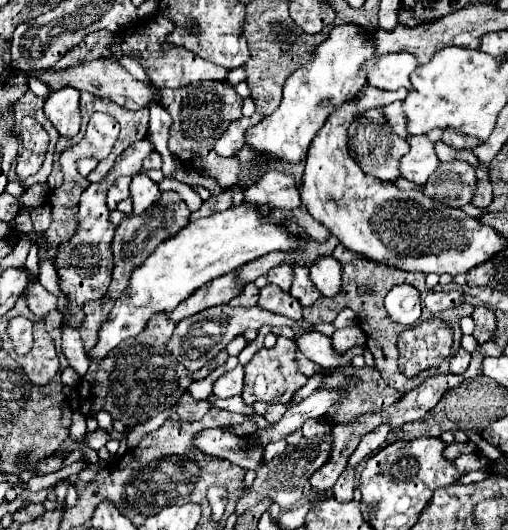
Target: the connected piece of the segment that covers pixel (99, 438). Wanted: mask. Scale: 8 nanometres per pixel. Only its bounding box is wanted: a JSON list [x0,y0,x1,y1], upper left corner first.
[87,430,109,450]

